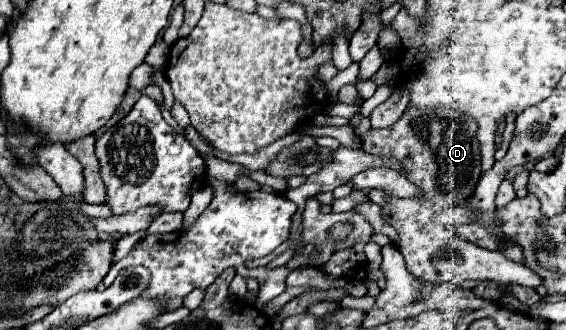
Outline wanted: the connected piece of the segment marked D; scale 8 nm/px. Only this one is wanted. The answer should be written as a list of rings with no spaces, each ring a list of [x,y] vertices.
[[[407,106],[403,116],[389,128],[375,130],[371,128],[363,138],[363,150],[367,154],[383,156],[383,158],[395,158],[401,166],[401,172],[407,180],[411,180],[421,192],[423,198],[397,198],[391,194],[385,194],[385,206],[383,206],[383,220],[391,224],[397,230],[397,250],[403,254],[407,262],[407,270],[421,282],[429,282],[433,286],[439,286],[443,282],[477,282],[477,280],[493,280],[499,284],[521,284],[521,286],[541,286],[539,276],[535,276],[529,268],[505,258],[501,252],[491,252],[485,248],[475,246],[473,242],[467,242],[457,236],[455,228],[447,228],[443,224],[431,224],[431,218],[435,214],[441,214],[443,210],[463,206],[473,196],[475,186],[481,178],[481,150],[477,140],[477,122],[467,112],[445,112],[445,108],[413,108]]]

